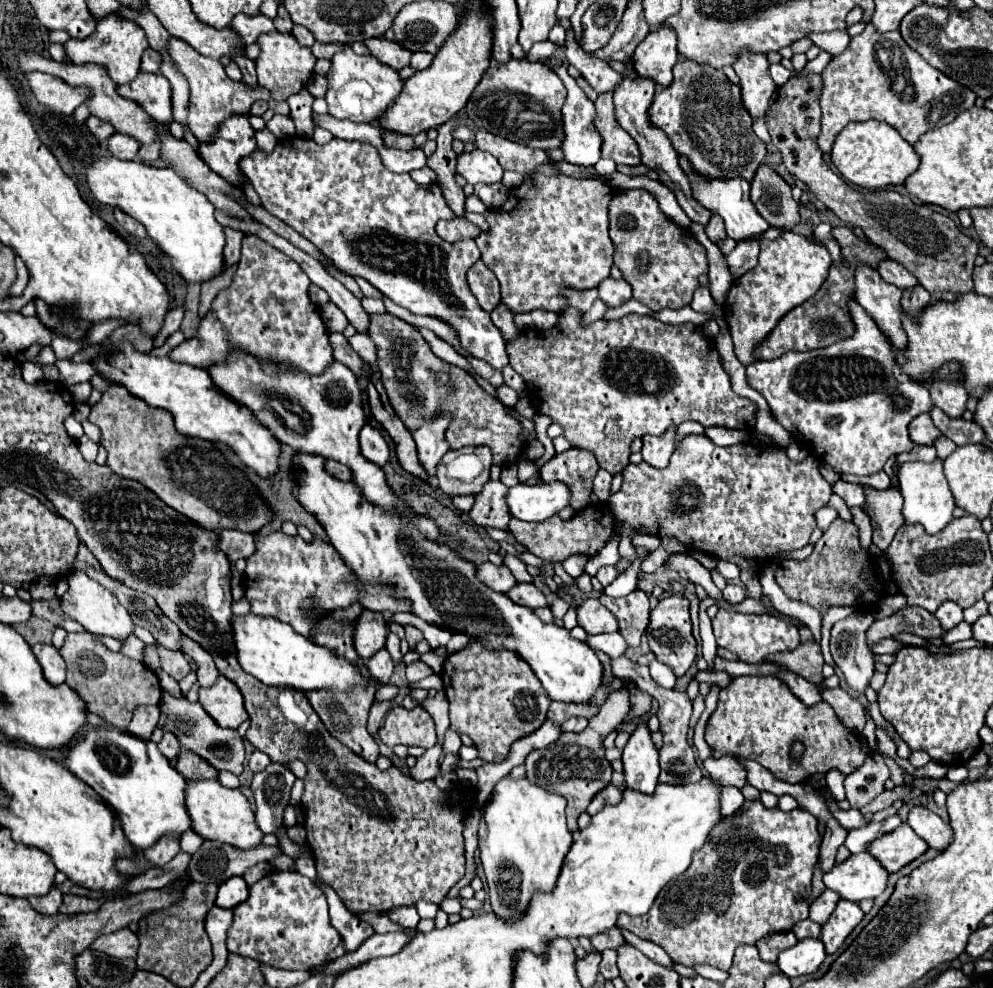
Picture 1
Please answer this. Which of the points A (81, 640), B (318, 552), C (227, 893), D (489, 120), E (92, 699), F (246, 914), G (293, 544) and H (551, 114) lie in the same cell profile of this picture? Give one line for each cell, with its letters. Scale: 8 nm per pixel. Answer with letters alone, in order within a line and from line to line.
A E
B G
C
D H
F

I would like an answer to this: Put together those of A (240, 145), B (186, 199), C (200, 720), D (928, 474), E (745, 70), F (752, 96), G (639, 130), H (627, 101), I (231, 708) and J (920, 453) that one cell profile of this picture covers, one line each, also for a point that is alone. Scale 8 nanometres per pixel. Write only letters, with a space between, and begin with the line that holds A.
A
B
C
D
E F
G H
I
J

